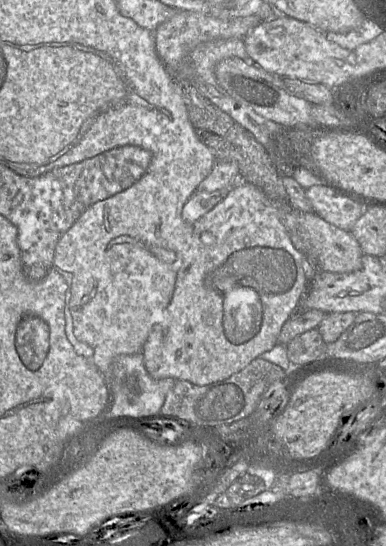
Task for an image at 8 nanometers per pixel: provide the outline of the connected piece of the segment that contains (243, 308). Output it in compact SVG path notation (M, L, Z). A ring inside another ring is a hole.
M245 181L236 183L225 199L193 224L193 241L184 253L182 265L177 272L173 295L167 305L165 318L153 319L152 329L141 350L146 370L154 379L174 378L195 385L209 385L229 378L278 343L282 326L297 309L300 309L300 299L308 288L308 279L310 280L317 272L327 271L311 266L304 254L295 248L278 217L276 204L255 185Z

